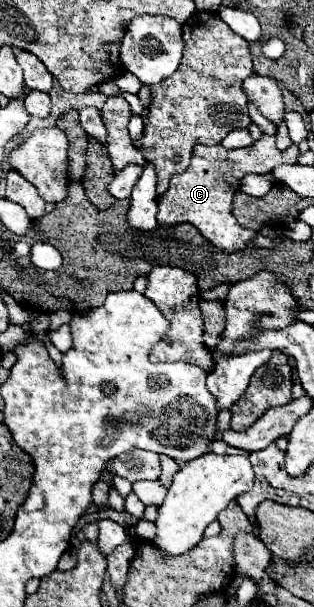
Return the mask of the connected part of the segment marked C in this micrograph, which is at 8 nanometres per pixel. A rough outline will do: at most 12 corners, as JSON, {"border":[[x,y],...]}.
{"border":[[274,135],[246,149],[196,145],[170,179],[158,223],[192,223],[218,249],[242,251],[232,195],[250,173],[294,165]]}

